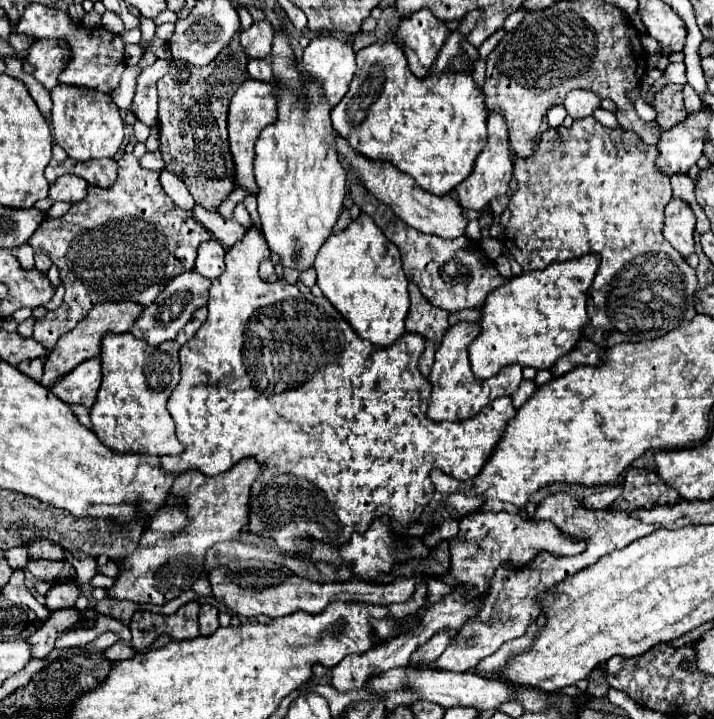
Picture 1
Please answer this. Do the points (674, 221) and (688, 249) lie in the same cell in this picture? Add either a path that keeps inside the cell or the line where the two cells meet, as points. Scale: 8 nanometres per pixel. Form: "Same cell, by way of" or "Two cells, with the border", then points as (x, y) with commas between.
Same cell, by way of (674, 240)

